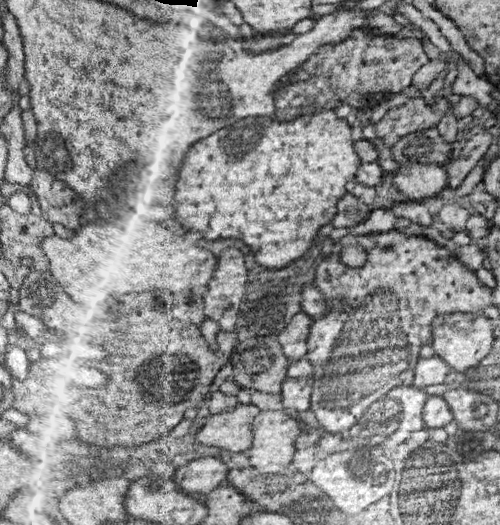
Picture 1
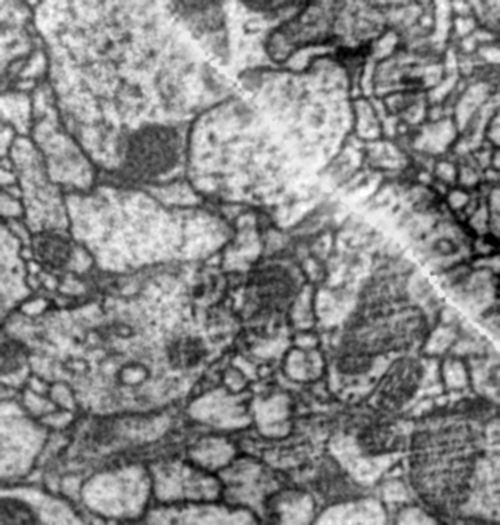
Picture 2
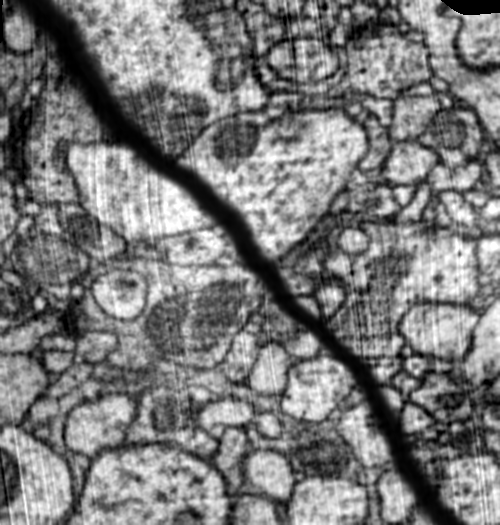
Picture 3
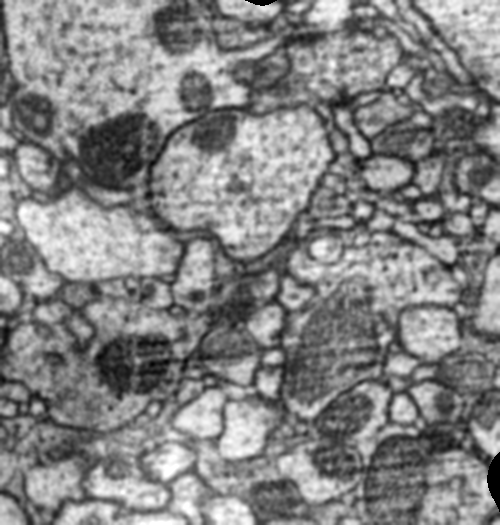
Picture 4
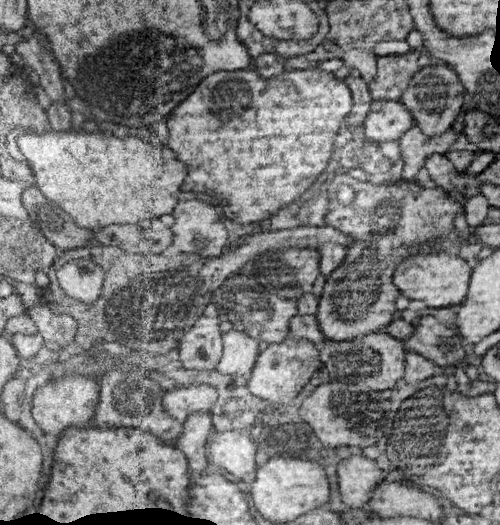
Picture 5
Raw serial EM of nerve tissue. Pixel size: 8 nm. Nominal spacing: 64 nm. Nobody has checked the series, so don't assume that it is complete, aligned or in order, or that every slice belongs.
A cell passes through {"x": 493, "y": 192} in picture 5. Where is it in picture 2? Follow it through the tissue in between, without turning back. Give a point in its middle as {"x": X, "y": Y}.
{"x": 469, "y": 180}

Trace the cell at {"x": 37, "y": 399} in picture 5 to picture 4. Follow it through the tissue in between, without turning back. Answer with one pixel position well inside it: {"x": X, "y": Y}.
{"x": 48, "y": 486}

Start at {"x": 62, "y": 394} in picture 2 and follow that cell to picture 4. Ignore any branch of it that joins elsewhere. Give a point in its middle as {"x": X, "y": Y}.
{"x": 18, "y": 393}

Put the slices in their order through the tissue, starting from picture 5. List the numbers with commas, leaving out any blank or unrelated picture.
5, 3, 4, 1, 2

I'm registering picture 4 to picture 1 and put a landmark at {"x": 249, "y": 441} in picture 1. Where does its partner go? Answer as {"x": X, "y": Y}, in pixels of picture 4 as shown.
{"x": 215, "y": 430}

